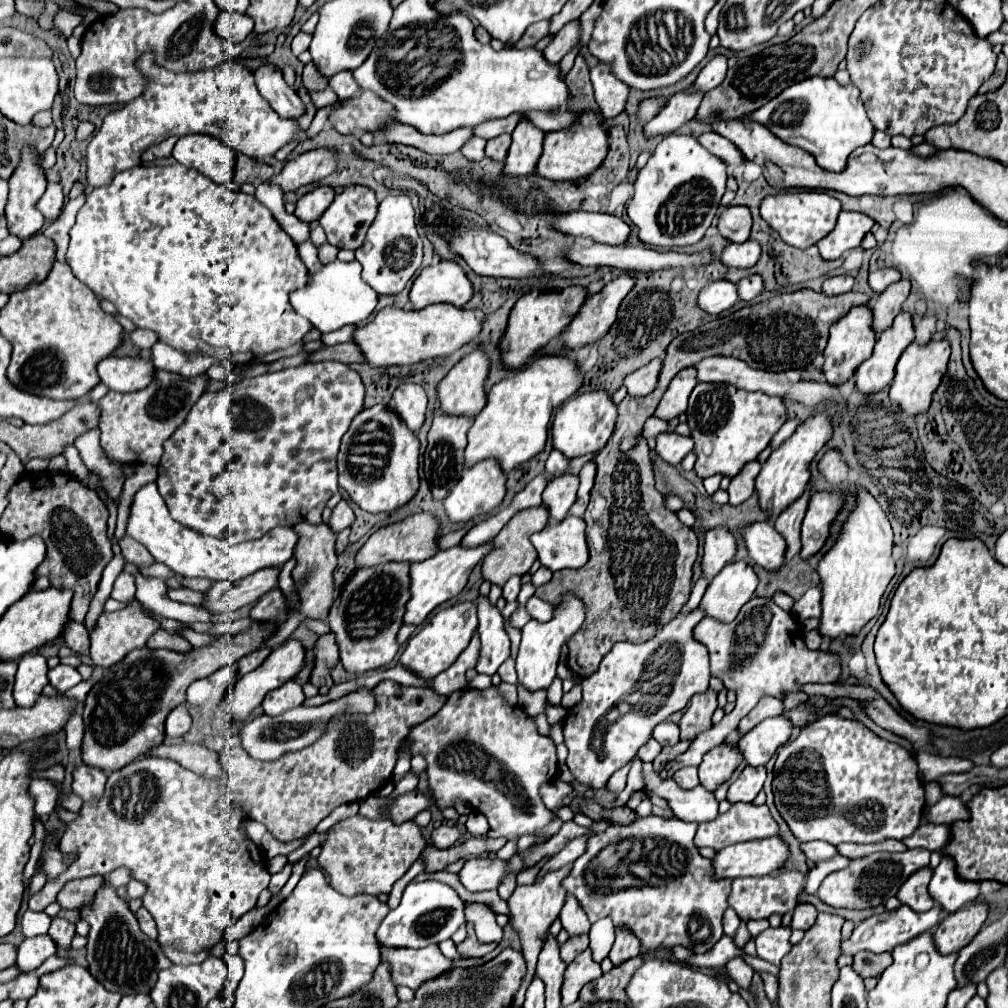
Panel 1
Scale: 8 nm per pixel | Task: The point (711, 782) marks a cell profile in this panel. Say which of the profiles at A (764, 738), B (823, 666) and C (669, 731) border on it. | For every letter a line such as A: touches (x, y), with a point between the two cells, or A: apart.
A: touches (741, 751)
B: touches (708, 751)
C: apart

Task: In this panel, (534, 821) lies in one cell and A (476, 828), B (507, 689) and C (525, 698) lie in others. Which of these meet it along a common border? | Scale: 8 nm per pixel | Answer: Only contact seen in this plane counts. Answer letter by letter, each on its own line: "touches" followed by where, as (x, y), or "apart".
A: touches (486, 818)
B: touches (504, 699)
C: touches (524, 710)

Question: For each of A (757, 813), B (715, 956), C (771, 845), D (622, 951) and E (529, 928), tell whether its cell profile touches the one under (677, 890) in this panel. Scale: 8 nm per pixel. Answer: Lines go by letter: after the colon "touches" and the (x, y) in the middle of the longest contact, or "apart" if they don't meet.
A: touches (695, 835)
B: touches (711, 948)
C: touches (715, 877)
D: touches (632, 931)
E: touches (564, 878)

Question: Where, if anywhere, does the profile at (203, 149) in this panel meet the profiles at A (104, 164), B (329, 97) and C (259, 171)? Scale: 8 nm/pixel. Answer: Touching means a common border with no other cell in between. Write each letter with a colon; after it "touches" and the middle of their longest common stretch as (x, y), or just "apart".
A: touches (214, 137)
B: apart
C: touches (234, 166)

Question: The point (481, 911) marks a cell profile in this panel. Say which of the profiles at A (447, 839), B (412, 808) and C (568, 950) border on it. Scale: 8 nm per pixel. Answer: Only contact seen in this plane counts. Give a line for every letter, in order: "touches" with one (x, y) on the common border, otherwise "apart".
A: apart
B: apart
C: apart

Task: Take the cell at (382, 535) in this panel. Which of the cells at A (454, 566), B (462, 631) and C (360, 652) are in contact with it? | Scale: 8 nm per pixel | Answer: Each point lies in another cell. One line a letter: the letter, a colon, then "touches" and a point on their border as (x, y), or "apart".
A: touches (423, 559)
B: apart
C: touches (383, 563)

